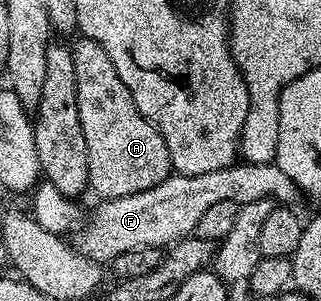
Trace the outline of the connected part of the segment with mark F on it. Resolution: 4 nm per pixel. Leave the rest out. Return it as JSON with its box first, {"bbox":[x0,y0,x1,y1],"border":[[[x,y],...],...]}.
{"bbox":[78,161,298,264],"border":[[[241,161],[239,164],[233,164],[226,168],[218,168],[218,172],[202,172],[202,176],[186,176],[185,174],[177,174],[175,172],[169,174],[166,180],[162,180],[162,184],[154,184],[154,188],[146,188],[146,192],[134,192],[130,196],[118,196],[117,198],[109,198],[101,201],[100,207],[93,212],[92,215],[87,215],[86,221],[81,225],[78,231],[78,249],[82,256],[86,256],[90,260],[99,262],[101,264],[111,264],[115,258],[122,256],[122,252],[130,252],[133,248],[167,248],[175,244],[175,242],[181,242],[183,238],[190,238],[195,235],[196,225],[198,220],[203,214],[206,213],[206,208],[211,208],[214,204],[219,204],[221,200],[234,200],[234,204],[238,204],[240,207],[250,204],[250,200],[262,200],[263,198],[270,198],[273,201],[281,202],[284,204],[290,204],[294,202],[295,196],[298,196],[296,185],[292,180],[275,163],[267,162],[266,164],[254,164],[253,162]]]}

